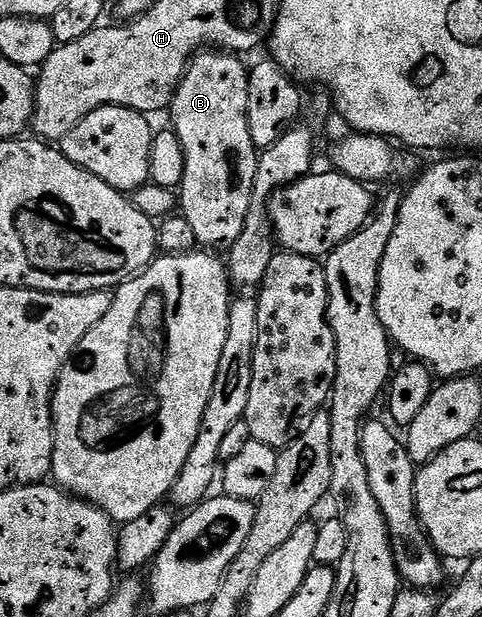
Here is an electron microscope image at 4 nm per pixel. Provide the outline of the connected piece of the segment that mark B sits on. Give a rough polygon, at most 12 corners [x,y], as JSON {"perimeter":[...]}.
{"perimeter":[[192,57],[169,106],[196,246],[247,226],[260,150],[249,69]]}

